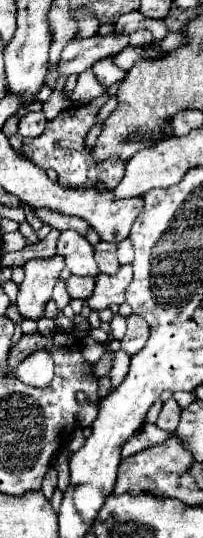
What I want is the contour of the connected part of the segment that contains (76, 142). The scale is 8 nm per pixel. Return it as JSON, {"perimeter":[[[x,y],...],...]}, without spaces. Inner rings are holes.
{"perimeter":[[[104,93],[102,97],[98,97],[98,105],[94,107],[94,101],[82,107],[74,107],[68,109],[72,111],[72,115],[58,115],[54,121],[46,123],[46,129],[40,137],[36,139],[24,139],[22,145],[22,153],[28,155],[28,159],[32,159],[32,163],[40,165],[40,169],[54,169],[58,173],[58,183],[62,183],[62,187],[94,187],[96,183],[104,183],[108,189],[114,189],[122,175],[124,175],[124,163],[120,159],[108,159],[104,163],[94,163],[92,151],[84,147],[84,139],[86,133],[90,131],[90,127],[96,121],[96,115],[100,111],[100,107],[106,103],[108,93]],[[74,111],[82,111],[82,115],[74,115]]]}

